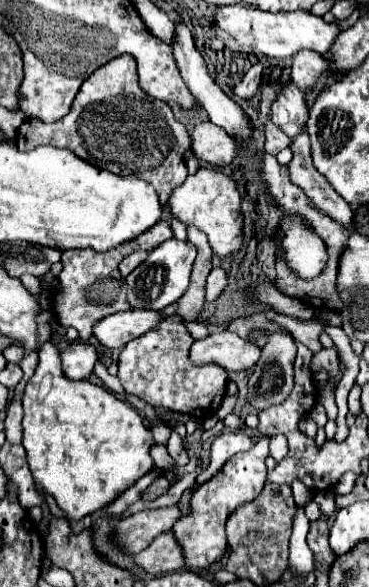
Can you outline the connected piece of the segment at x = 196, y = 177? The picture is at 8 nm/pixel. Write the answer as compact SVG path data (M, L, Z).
M200 167L194 175L188 175L182 185L174 187L170 195L170 211L178 221L194 225L202 233L206 233L214 255L226 257L240 249L242 245L240 193L236 189L236 183L222 171L212 167Z

